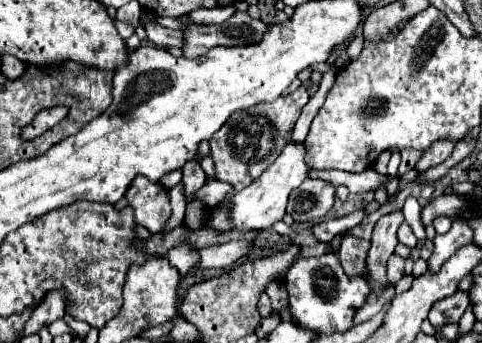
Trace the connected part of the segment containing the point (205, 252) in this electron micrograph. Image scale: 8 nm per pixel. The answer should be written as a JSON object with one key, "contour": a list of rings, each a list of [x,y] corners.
{"contour":[[[228,241],[222,245],[212,245],[200,249],[200,263],[198,267],[204,269],[226,269],[242,259],[252,247],[252,241]]]}

